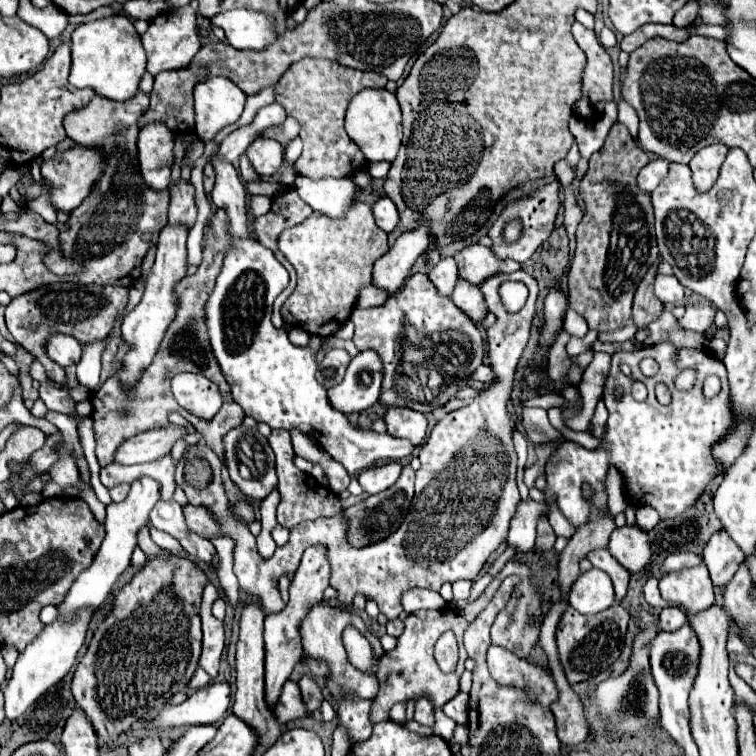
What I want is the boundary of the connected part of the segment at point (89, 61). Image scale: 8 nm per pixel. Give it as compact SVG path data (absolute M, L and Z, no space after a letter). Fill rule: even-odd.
M107 16L85 22L71 34L71 74L69 82L75 88L91 88L97 96L125 102L139 92L139 82L145 74L145 50L129 16Z

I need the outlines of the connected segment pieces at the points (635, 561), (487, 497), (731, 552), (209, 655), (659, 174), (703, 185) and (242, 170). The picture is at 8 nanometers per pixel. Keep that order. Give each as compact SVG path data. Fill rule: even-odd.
M623 526L613 530L609 540L609 552L611 556L629 572L639 572L647 566L651 560L651 548L649 538L645 532L641 532L635 526Z
M499 274L493 276L489 280L485 280L481 284L481 292L483 298L487 302L489 312L493 312L497 316L497 322L487 330L487 348L489 348L489 360L491 360L491 368L497 374L497 380L491 384L489 390L483 390L481 396L477 396L473 400L473 404L447 414L441 422L435 424L431 436L427 438L427 442L421 446L419 452L419 460L421 460L421 468L417 470L417 480L415 480L415 498L413 498L413 508L409 510L409 516L401 522L401 528L397 528L395 534L389 534L385 540L379 540L377 544L369 544L365 548L353 548L347 542L347 524L345 524L345 516L337 514L333 518L319 518L315 522L301 522L297 526L291 528L291 538L283 548L277 548L277 552L271 558L261 558L257 554L255 548L255 538L253 534L247 530L245 524L241 524L241 520L237 520L237 516L233 514L231 506L229 506L229 498L225 494L223 488L223 478L221 478L221 470L223 470L223 462L221 458L207 446L207 444L199 444L193 452L197 456L205 456L211 458L211 468L213 468L213 480L207 488L197 490L191 484L187 484L181 478L181 464L179 468L179 480L181 480L181 488L185 490L189 504L193 506L205 506L215 522L221 526L221 534L227 538L235 540L235 548L233 548L233 572L239 578L239 586L241 590L245 590L247 594L253 594L257 598L261 598L263 610L269 616L269 612L281 612L285 607L283 598L279 594L277 588L277 580L285 574L289 578L293 578L297 566L299 566L299 558L303 556L307 546L325 546L329 550L329 562L331 562L331 586L335 590L339 590L339 600L343 604L353 604L353 596L357 592L361 592L365 598L375 600L379 604L379 610L391 620L397 618L403 608L401 608L401 592L409 590L409 588L431 588L435 592L439 592L439 588L445 582L455 582L455 580L475 580L477 574L481 572L481 568L485 566L487 558L491 552L495 552L499 548L499 544L507 538L509 532L509 520L515 514L515 506L521 500L519 498L519 490L517 490L517 482L515 482L515 474L517 474L517 454L513 450L513 430L515 430L515 418L517 414L513 412L513 416L509 416L507 412L507 402L511 400L511 386L513 386L513 376L515 376L515 368L517 362L527 346L530 337L531 322L533 322L533 314L535 314L535 300L537 300L537 282L533 276L529 274ZM507 280L519 280L529 288L529 296L525 306L515 312L509 314L499 298L499 286Z
M725 530L715 532L709 538L709 544L705 544L703 548L703 564L707 566L715 586L725 586L735 576L743 560L745 560L745 554Z
M209 584L203 590L203 602L200 606L200 618L203 628L203 652L199 658L199 666L211 676L211 680L217 678L219 662L223 656L223 624L217 622L215 616L211 616L211 604L219 598L219 590Z
M655 158L651 160L637 176L637 186L643 190L643 192L653 192L655 186L665 178L667 174L667 168L669 168L669 162L663 160L663 158Z
M711 144L693 156L689 168L693 174L693 186L699 192L707 192L715 184L723 160L725 160L723 144Z
M245 154L241 155L239 159L239 168L238 171L243 180L247 180L247 182L253 182L253 180L259 180L259 176L255 174L255 170L253 170L253 166L251 166L251 162L248 160Z

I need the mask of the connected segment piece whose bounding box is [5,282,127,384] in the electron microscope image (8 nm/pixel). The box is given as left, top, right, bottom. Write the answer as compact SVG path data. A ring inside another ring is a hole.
M61 282L61 286L41 286L33 292L15 296L5 308L5 324L9 330L29 328L33 332L41 332L41 344L33 344L29 350L47 370L47 376L53 382L65 384L65 372L59 364L49 360L45 352L47 338L53 332L65 332L73 336L81 344L93 344L105 340L113 328L117 314L127 306L127 288L123 286L97 286L97 284L79 284L79 282Z

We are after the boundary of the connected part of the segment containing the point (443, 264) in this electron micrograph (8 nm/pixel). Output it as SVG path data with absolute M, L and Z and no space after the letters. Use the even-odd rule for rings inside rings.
M443 258L429 274L429 280L437 288L439 296L451 296L453 288L457 284L457 264L453 258Z

